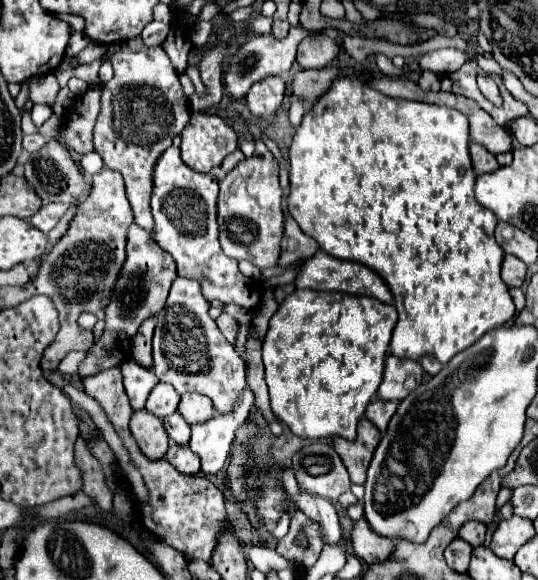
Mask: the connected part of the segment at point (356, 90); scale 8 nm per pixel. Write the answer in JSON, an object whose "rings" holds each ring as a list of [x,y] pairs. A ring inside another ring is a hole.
{"rings":[[[359,75],[355,77],[341,77],[335,81],[335,85],[321,97],[321,101],[303,117],[303,123],[299,125],[293,143],[289,147],[289,179],[291,179],[291,193],[289,193],[289,211],[301,231],[305,231],[309,237],[313,237],[319,247],[345,261],[361,263],[387,283],[389,291],[393,293],[395,307],[397,307],[398,320],[391,338],[391,355],[395,357],[407,357],[413,361],[419,361],[423,355],[433,355],[441,363],[447,363],[451,357],[455,357],[459,351],[471,347],[481,335],[495,329],[497,325],[505,325],[515,315],[515,305],[509,295],[509,287],[501,279],[501,263],[503,263],[503,251],[495,241],[495,225],[497,217],[479,205],[473,197],[473,185],[475,185],[475,171],[471,167],[469,157],[469,123],[463,113],[457,113],[457,109],[449,107],[437,107],[429,103],[417,103],[407,99],[389,97],[383,93],[369,89],[365,83],[359,81]]]}

